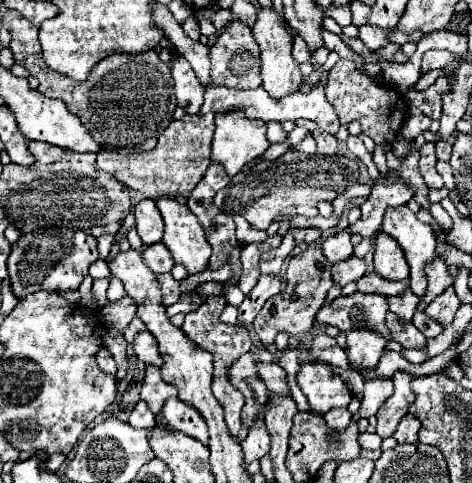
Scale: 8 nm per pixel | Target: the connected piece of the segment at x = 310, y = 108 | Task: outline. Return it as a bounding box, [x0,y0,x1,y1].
[199,85,339,133]

